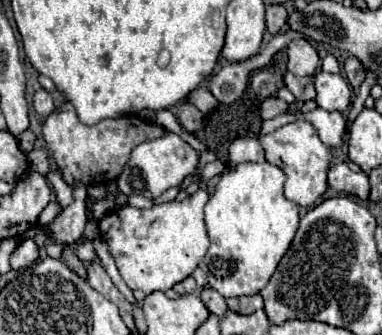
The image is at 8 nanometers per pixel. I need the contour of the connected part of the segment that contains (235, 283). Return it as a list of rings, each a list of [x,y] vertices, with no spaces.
[[[242,163],[236,169],[226,169],[220,177],[216,191],[206,203],[206,229],[210,237],[210,249],[204,257],[208,267],[208,281],[222,297],[244,297],[260,293],[272,273],[276,271],[280,259],[288,251],[296,231],[298,231],[298,205],[284,197],[286,175],[272,163]]]

